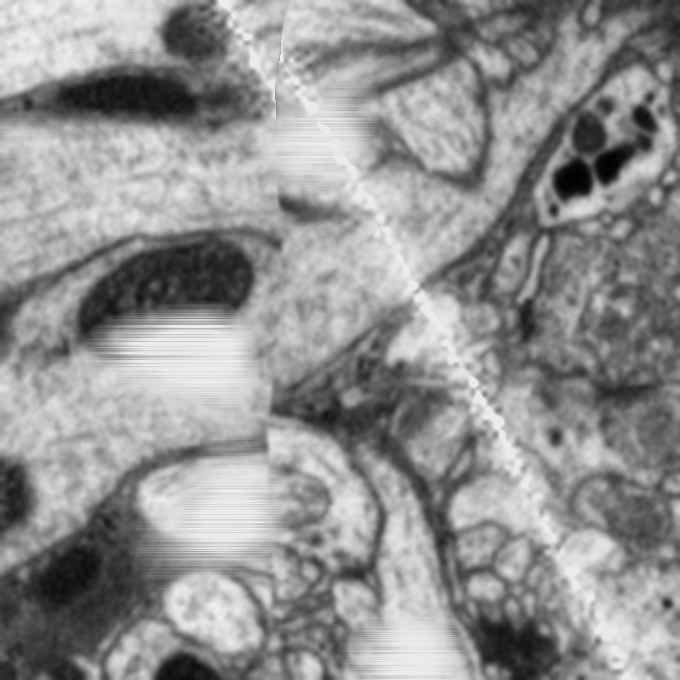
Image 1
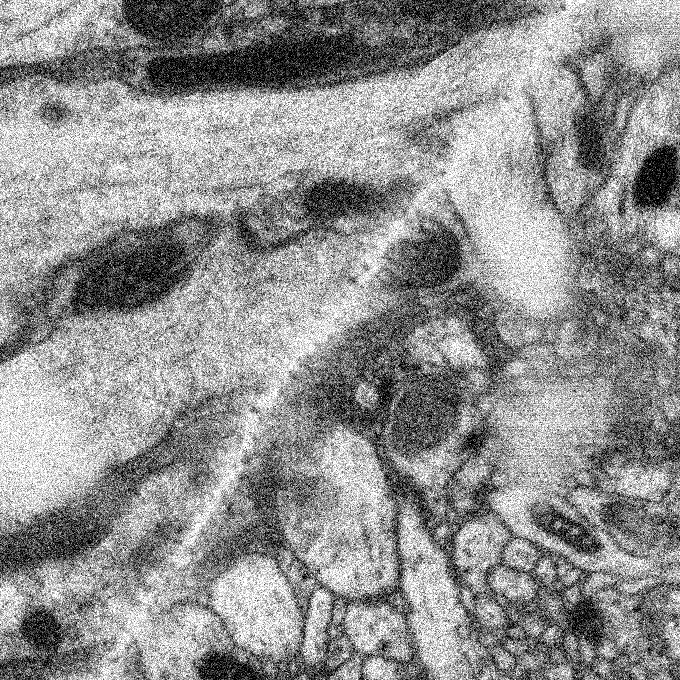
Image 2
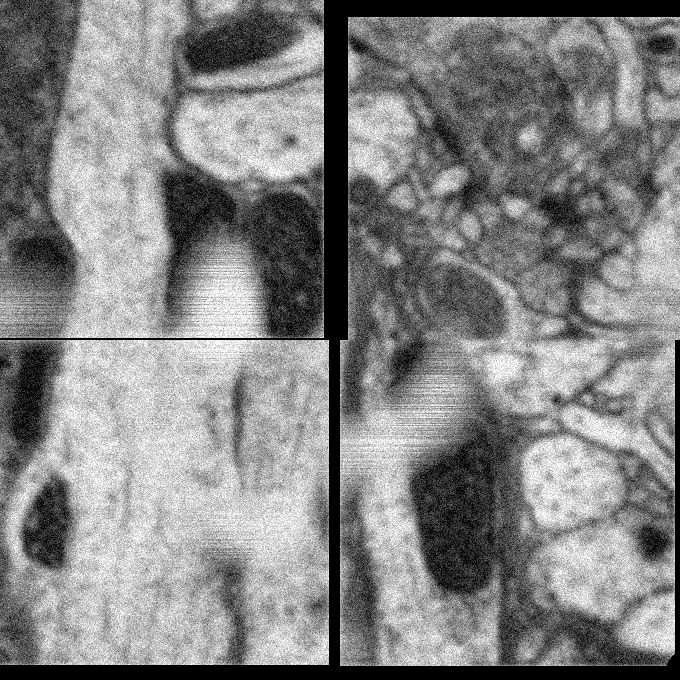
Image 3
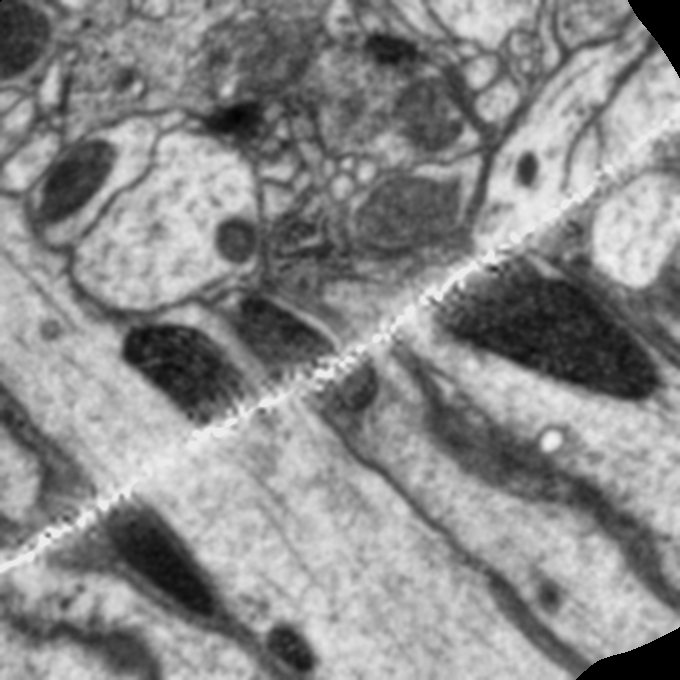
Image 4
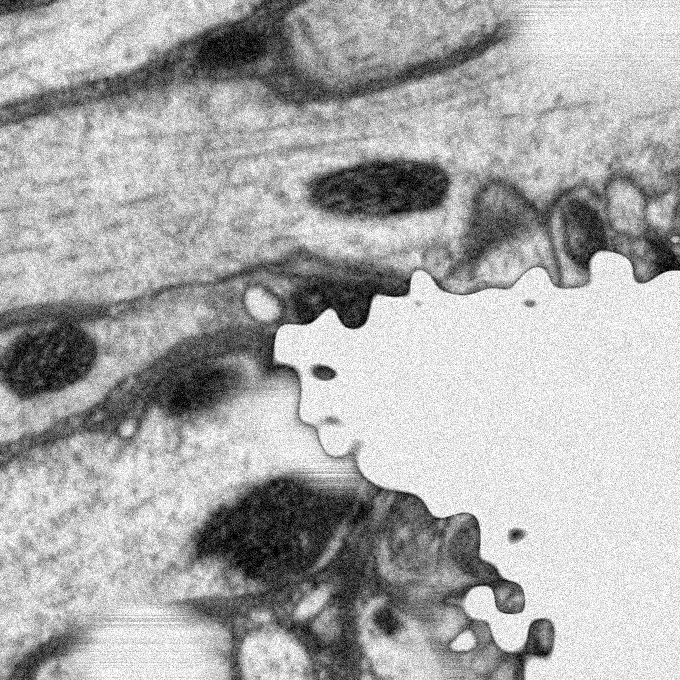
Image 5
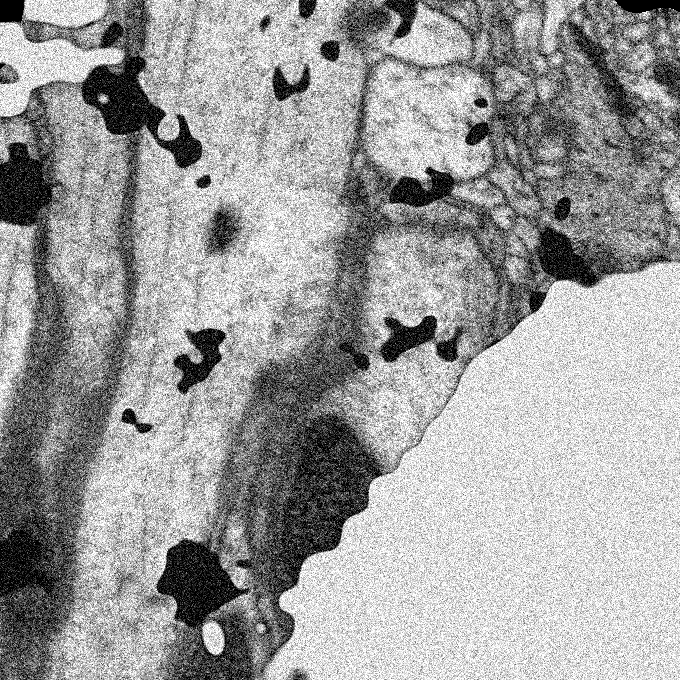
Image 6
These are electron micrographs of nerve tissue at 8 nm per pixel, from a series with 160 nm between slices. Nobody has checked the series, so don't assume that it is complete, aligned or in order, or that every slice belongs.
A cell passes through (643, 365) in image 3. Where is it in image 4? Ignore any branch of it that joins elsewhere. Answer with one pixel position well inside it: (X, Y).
(584, 157)

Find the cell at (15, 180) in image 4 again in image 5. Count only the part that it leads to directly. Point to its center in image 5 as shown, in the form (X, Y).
(624, 208)

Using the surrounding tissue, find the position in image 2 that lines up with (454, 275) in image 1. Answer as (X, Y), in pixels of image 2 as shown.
(464, 300)

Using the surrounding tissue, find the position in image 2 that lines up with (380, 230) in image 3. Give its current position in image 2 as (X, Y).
(469, 331)

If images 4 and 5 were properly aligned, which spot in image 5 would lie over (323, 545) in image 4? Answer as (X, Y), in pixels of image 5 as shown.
(160, 179)

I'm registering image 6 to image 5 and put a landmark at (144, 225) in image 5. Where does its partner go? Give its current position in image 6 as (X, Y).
(169, 472)

